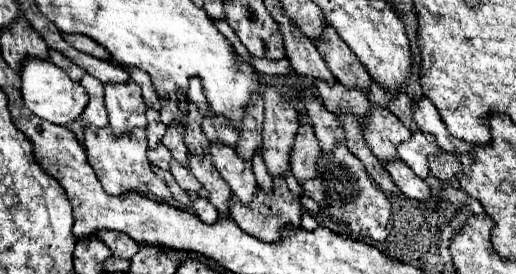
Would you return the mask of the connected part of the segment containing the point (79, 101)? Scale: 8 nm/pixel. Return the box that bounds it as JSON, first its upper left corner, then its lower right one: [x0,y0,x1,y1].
[20,60,88,126]

